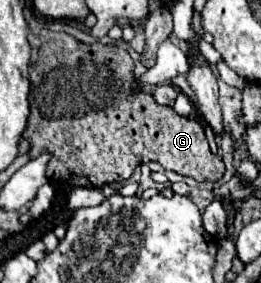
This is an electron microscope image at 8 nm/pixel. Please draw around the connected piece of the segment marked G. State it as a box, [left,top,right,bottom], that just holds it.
[22,30,224,188]

